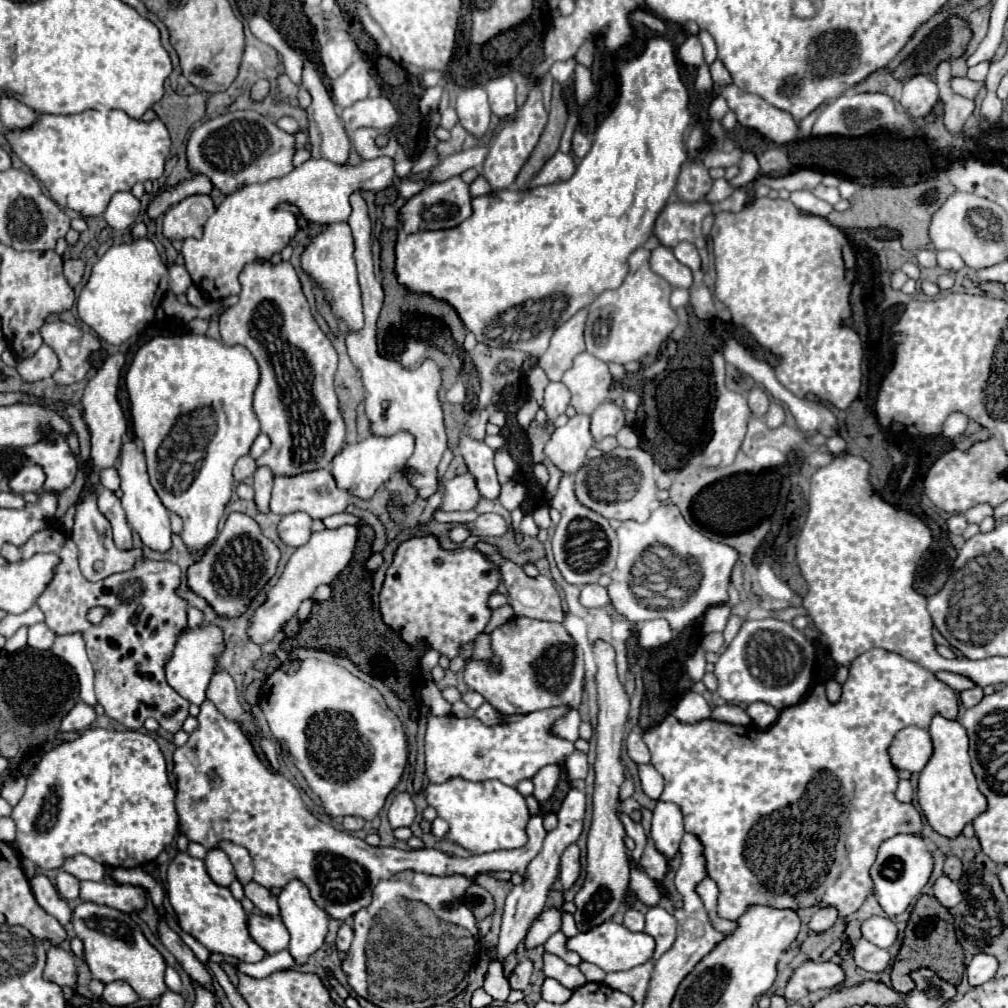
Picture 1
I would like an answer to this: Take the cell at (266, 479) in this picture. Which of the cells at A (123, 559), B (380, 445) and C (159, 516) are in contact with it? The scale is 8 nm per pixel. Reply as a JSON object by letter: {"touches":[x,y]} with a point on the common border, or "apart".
{"A":"apart","B":"apart","C":"apart"}

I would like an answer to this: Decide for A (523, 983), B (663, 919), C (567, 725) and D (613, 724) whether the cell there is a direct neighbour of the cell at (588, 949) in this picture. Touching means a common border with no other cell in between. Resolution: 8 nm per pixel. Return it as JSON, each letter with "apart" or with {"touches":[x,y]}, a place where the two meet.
{"A":"apart","B":{"touches":[654,941]},"C":"apart","D":{"touches":[595,927]}}

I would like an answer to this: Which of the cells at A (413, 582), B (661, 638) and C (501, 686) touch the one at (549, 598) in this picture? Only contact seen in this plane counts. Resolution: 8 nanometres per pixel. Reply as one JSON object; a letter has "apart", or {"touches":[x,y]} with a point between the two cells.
{"A":{"touches":[491,562]},"B":"apart","C":{"touches":[539,619]}}

